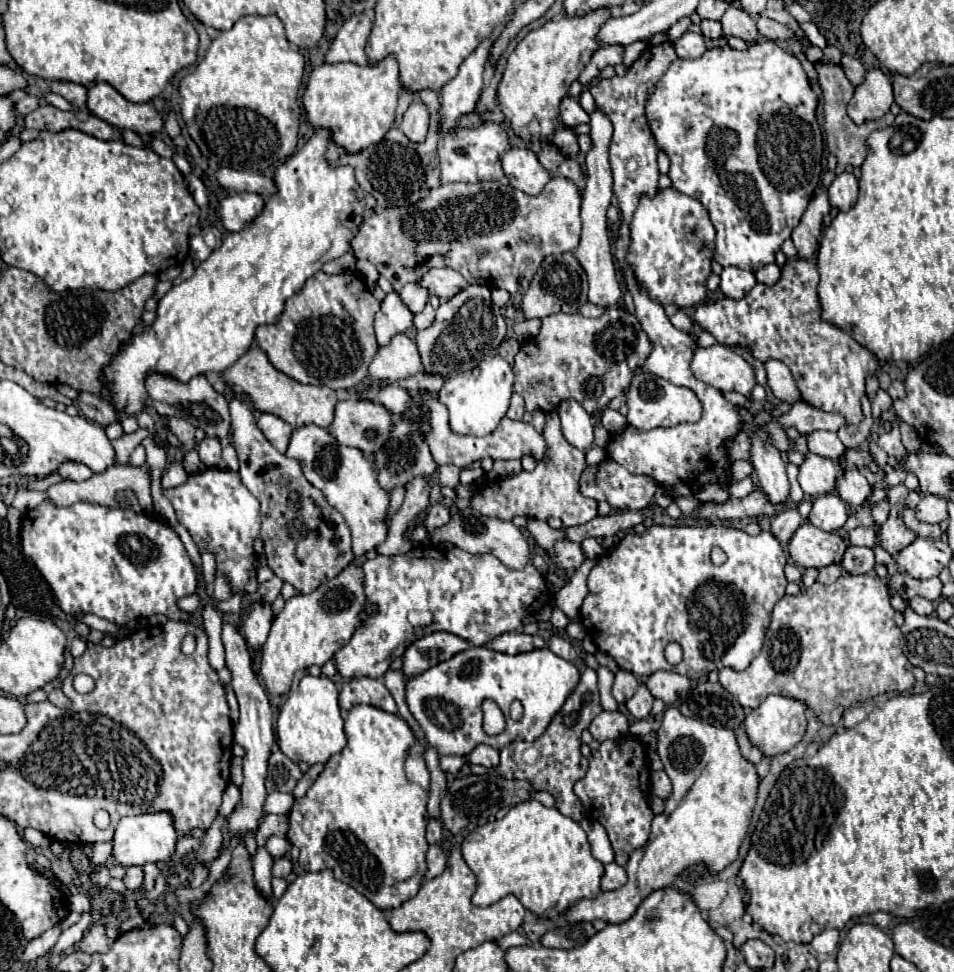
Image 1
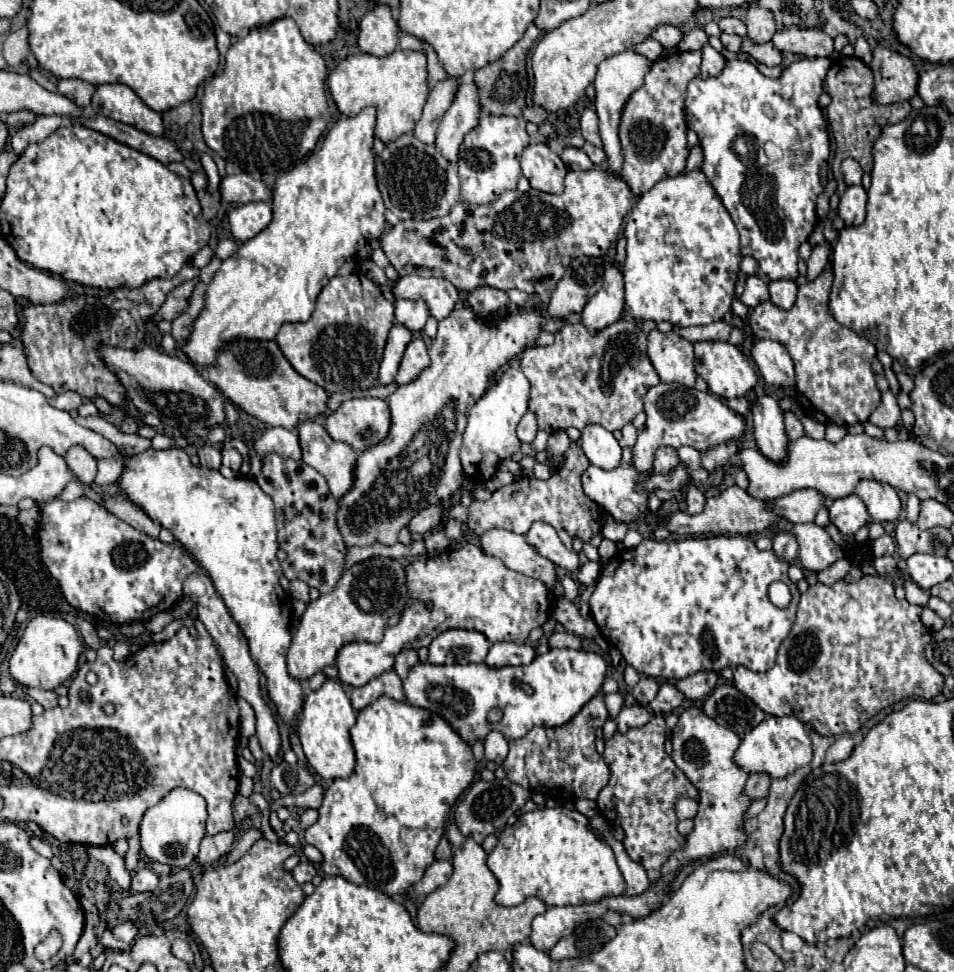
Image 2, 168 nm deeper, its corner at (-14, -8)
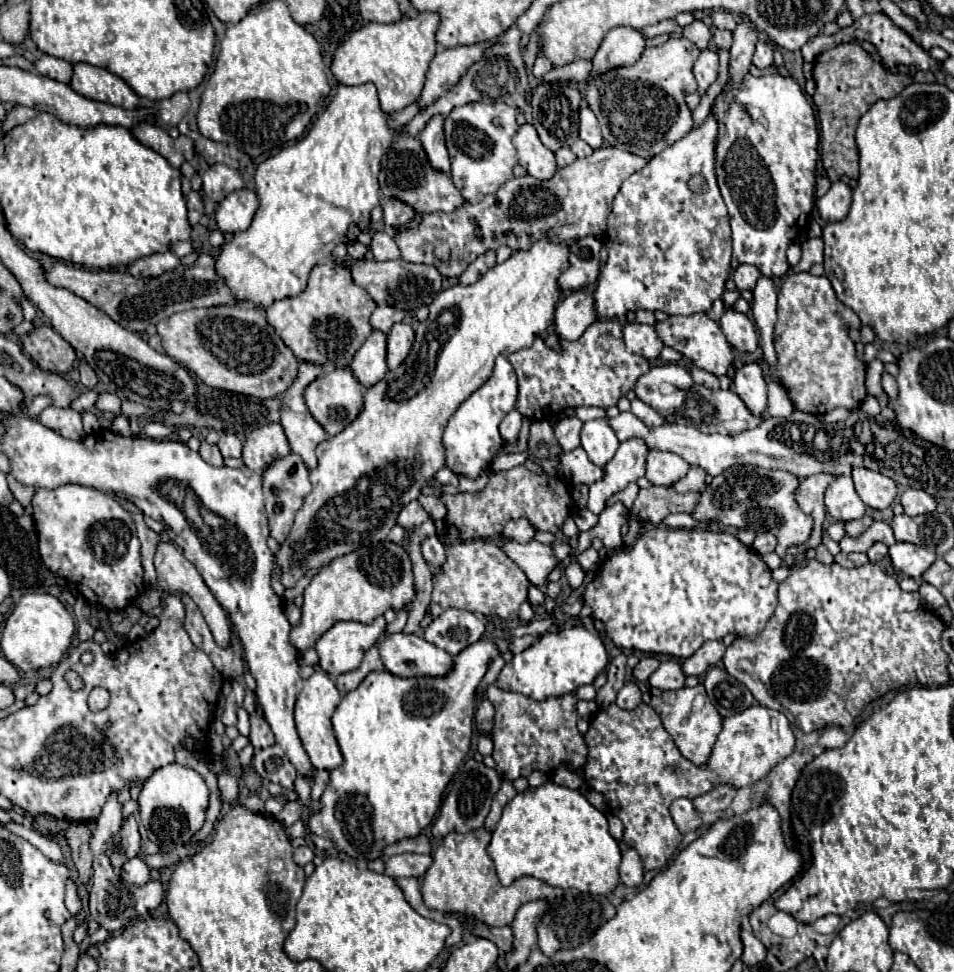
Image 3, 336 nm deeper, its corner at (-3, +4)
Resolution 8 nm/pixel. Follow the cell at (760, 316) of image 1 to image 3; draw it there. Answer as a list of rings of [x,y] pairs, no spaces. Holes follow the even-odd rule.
[[[799,272],[799,274],[787,274],[783,280],[783,286],[779,290],[777,298],[777,324],[775,324],[775,352],[777,352],[777,364],[769,368],[771,380],[777,380],[789,394],[793,406],[801,412],[809,414],[825,414],[837,406],[843,406],[847,410],[859,408],[861,402],[865,400],[865,362],[857,358],[855,344],[847,336],[847,324],[853,328],[861,328],[859,316],[843,306],[835,292],[833,286],[825,276],[811,276],[809,272]]]

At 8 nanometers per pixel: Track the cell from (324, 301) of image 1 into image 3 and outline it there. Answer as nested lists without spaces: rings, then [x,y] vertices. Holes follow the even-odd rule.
[[[327,260],[311,270],[307,288],[301,294],[275,300],[265,312],[267,322],[293,350],[297,360],[349,368],[353,354],[373,332],[369,324],[373,308],[375,302],[361,286],[351,280],[349,270],[337,266],[333,260]]]

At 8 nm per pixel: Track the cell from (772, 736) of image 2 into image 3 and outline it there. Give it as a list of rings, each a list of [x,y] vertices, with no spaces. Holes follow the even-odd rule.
[[[615,702],[609,704],[593,716],[583,740],[589,750],[583,776],[593,790],[605,796],[611,812],[621,818],[625,826],[623,840],[639,852],[645,870],[661,870],[683,838],[669,814],[673,800],[681,796],[693,800],[719,784],[749,786],[795,748],[795,736],[785,714],[761,704],[753,704],[737,716],[723,718],[723,730],[705,766],[695,766],[681,756],[673,738],[665,732],[661,718],[647,704],[639,704],[635,710],[621,710]]]

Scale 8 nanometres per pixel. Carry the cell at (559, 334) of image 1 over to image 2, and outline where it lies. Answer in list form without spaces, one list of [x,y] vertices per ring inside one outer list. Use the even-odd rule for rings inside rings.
[[[620,318],[600,332],[588,332],[584,324],[564,324],[550,346],[532,346],[522,352],[520,368],[532,384],[530,410],[538,418],[538,428],[546,432],[566,430],[570,426],[582,430],[588,422],[600,424],[602,428],[616,432],[634,420],[642,412],[644,394],[660,382],[650,356],[648,356],[648,334],[636,320]]]

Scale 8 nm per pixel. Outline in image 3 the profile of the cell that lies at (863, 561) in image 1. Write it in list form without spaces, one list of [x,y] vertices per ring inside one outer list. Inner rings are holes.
[[[877,542],[877,544],[873,544],[873,546],[867,550],[867,556],[869,556],[871,562],[881,562],[881,560],[887,556],[887,546],[881,544],[881,542]]]

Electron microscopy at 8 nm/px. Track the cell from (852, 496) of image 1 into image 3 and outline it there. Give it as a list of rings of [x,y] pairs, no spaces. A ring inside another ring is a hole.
[[[855,468],[853,482],[855,482],[855,490],[861,496],[861,500],[875,510],[889,508],[897,496],[895,480],[891,480],[889,476],[881,472],[873,472],[867,468]]]

